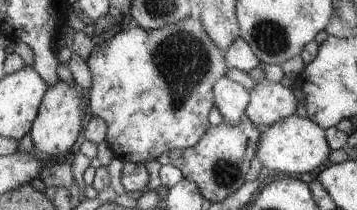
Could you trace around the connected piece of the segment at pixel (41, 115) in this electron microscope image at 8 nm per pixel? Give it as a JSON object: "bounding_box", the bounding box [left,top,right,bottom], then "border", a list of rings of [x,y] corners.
{"bounding_box":[29,80,87,161],"border":[[[61,80],[50,86],[41,101],[37,116],[29,131],[35,148],[57,161],[69,158],[69,150],[75,144],[83,128],[84,116],[81,108],[84,104],[87,106],[86,96],[79,86],[70,85]]]}

